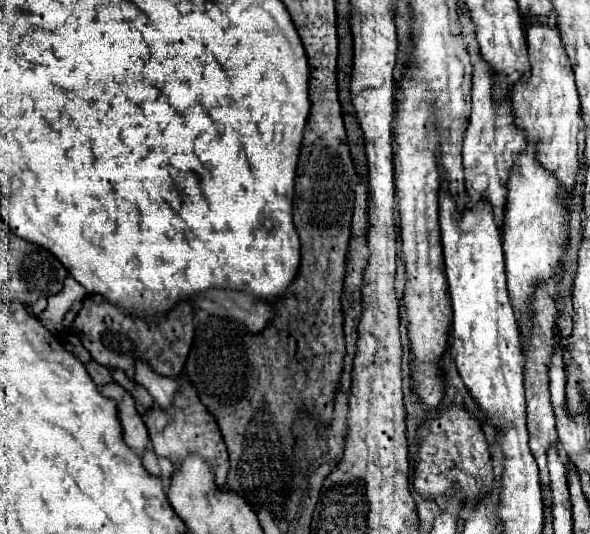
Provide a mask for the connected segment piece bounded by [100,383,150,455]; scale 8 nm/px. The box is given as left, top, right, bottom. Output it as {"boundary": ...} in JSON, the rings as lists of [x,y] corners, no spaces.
{"boundary":[[[116,383],[104,385],[104,387],[100,387],[100,391],[102,391],[102,395],[116,401],[124,443],[136,455],[142,455],[150,447],[150,439],[148,439],[148,429],[146,429],[140,413],[134,407],[134,399],[126,391],[122,391],[122,387]]]}

